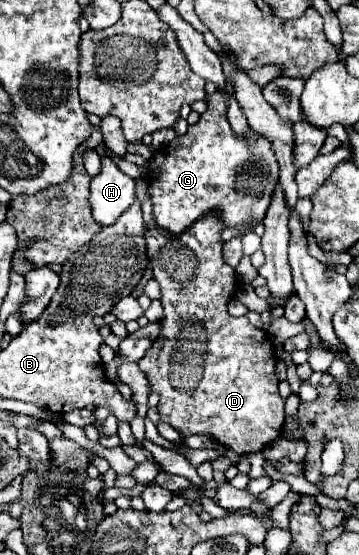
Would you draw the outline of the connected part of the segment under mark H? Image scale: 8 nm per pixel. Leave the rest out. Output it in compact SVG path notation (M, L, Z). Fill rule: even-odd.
M104 156L102 172L90 182L92 218L102 228L112 226L124 210L134 202L134 180L118 170L118 166Z

